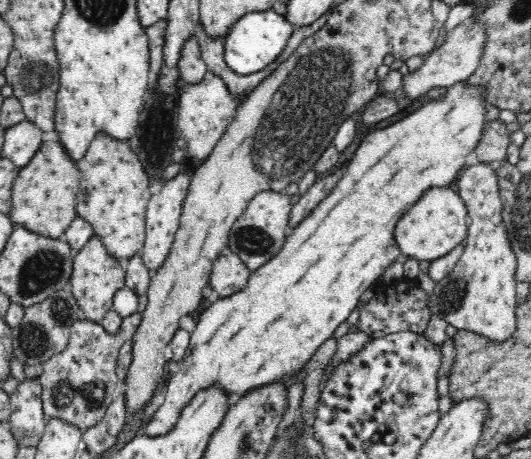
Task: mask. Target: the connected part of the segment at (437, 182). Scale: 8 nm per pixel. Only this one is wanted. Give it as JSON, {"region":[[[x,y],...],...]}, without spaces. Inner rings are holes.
{"region":[[[460,81],[453,87],[449,87],[446,94],[439,99],[430,99],[428,102],[423,103],[420,108],[416,109],[411,114],[400,119],[387,127],[376,129],[368,133],[357,150],[354,156],[346,163],[346,172],[344,176],[336,183],[336,186],[330,191],[330,194],[314,210],[302,219],[300,224],[290,229],[287,240],[283,248],[274,256],[267,264],[264,264],[260,269],[253,272],[248,280],[248,283],[242,290],[235,292],[232,296],[220,298],[214,302],[209,308],[200,311],[196,328],[192,332],[188,350],[182,360],[178,361],[178,372],[171,377],[165,377],[170,381],[166,384],[166,393],[164,395],[163,404],[156,410],[150,421],[148,422],[144,434],[150,436],[160,436],[164,433],[170,432],[172,427],[176,424],[181,410],[194,398],[198,393],[204,389],[212,388],[212,386],[219,386],[220,390],[224,389],[228,396],[232,399],[241,397],[249,390],[260,388],[260,386],[268,386],[274,382],[282,382],[285,377],[295,375],[301,369],[304,369],[305,364],[314,356],[318,347],[328,338],[332,337],[334,330],[346,321],[352,311],[357,307],[360,297],[370,288],[370,286],[377,284],[377,279],[389,268],[391,264],[397,261],[401,251],[395,240],[396,224],[400,218],[420,200],[420,196],[428,190],[428,188],[448,188],[458,172],[462,171],[466,166],[471,163],[474,148],[478,146],[478,142],[482,140],[482,132],[486,126],[486,89],[482,85],[468,85],[466,81]]]}

